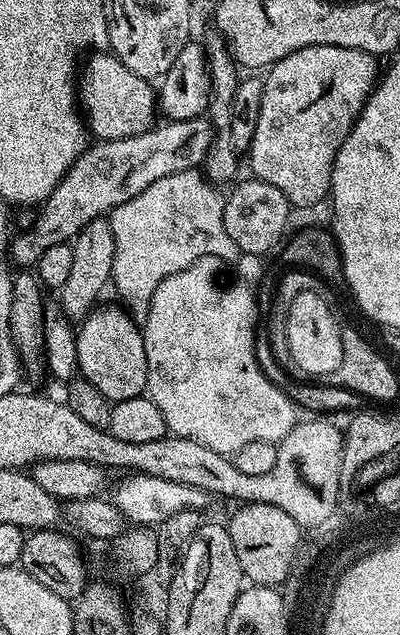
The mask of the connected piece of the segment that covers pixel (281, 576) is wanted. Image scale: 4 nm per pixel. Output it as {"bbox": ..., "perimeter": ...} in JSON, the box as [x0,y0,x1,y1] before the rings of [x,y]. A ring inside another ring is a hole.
{"bbox":[228,503,303,587],"perimeter":[[[242,503],[236,509],[228,520],[228,528],[232,547],[236,547],[236,559],[240,559],[243,578],[250,585],[282,587],[282,584],[287,584],[294,556],[303,540],[303,530],[296,519],[292,519],[288,511],[264,503]]]}

